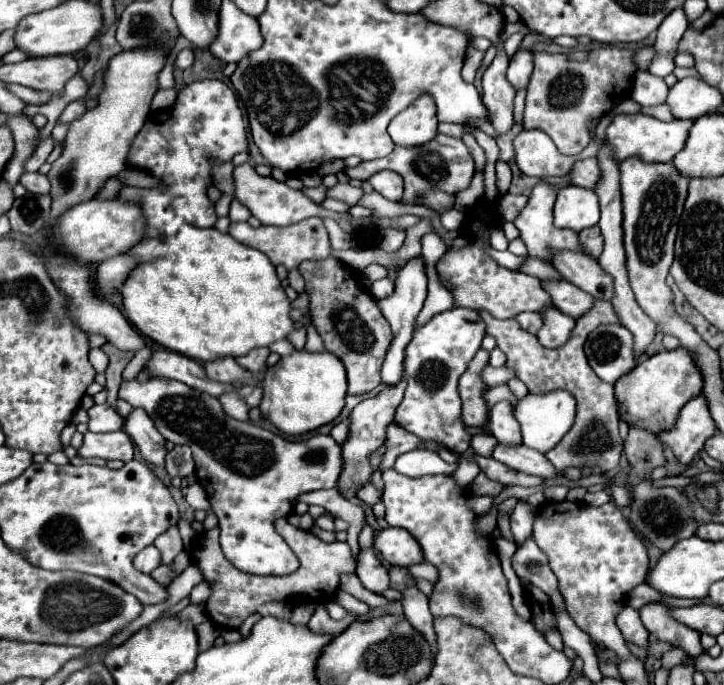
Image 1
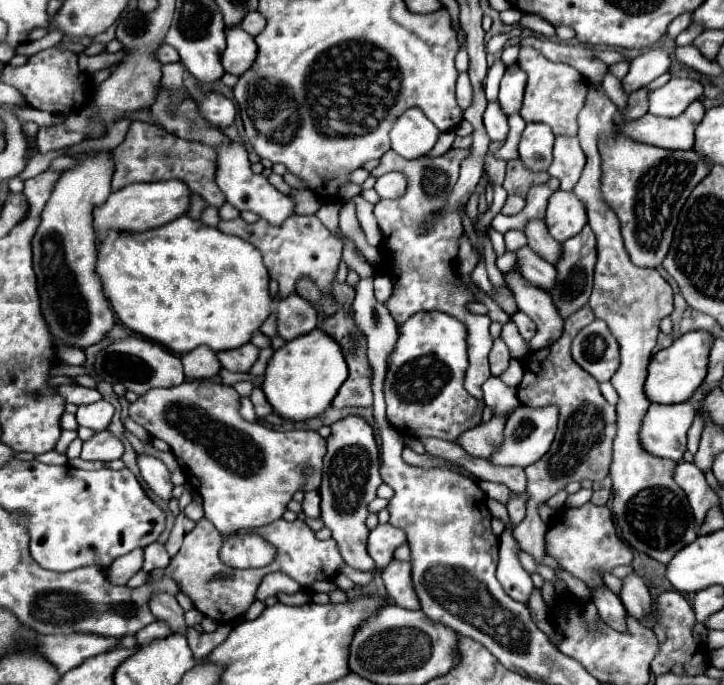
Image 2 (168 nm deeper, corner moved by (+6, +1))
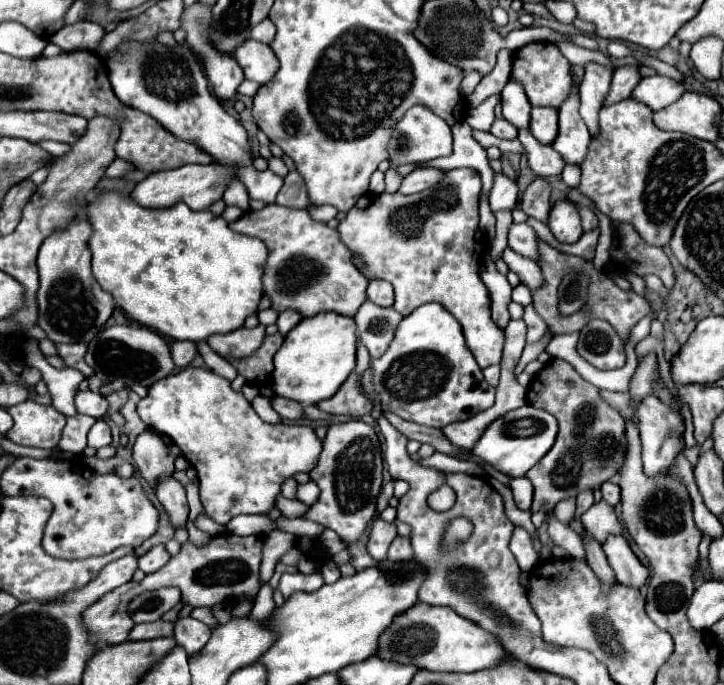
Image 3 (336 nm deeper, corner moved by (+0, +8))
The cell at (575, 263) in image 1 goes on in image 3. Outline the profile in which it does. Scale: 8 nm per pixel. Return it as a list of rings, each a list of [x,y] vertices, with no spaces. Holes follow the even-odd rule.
[[[536,178],[524,192],[522,196],[522,210],[528,214],[528,216],[534,216],[536,220],[548,224],[548,218],[550,218],[550,186],[544,178]]]

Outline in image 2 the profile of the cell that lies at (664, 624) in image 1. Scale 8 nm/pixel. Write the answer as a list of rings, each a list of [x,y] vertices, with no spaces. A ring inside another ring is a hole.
[[[632,571],[630,575],[624,577],[622,589],[620,589],[620,599],[626,607],[626,611],[636,619],[640,619],[652,611],[652,597],[650,597],[648,587],[644,585],[642,577],[636,571]]]

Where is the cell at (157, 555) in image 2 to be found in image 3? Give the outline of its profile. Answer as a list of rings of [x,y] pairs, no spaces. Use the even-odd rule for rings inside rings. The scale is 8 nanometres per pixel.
[[[158,544],[158,546],[150,548],[144,556],[138,558],[138,568],[140,568],[144,574],[150,574],[150,572],[162,568],[162,564],[166,564],[168,560],[170,560],[168,550],[166,550],[162,544]]]

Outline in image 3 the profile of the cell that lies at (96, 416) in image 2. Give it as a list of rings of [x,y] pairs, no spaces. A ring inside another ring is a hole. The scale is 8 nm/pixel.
[[[86,390],[86,392],[78,392],[76,394],[76,410],[80,414],[86,414],[86,416],[92,416],[92,418],[104,418],[106,412],[108,412],[108,400],[92,390]]]

